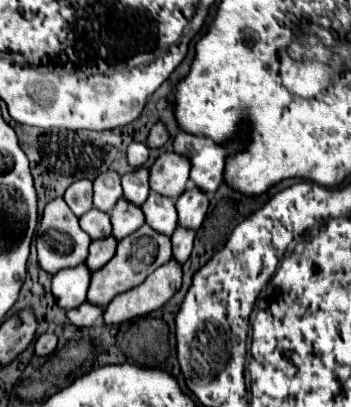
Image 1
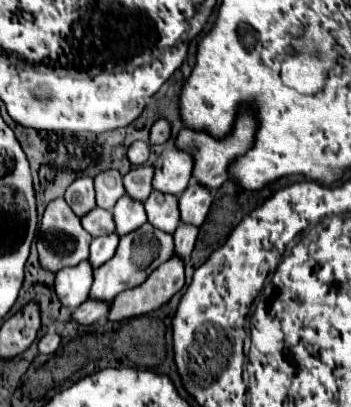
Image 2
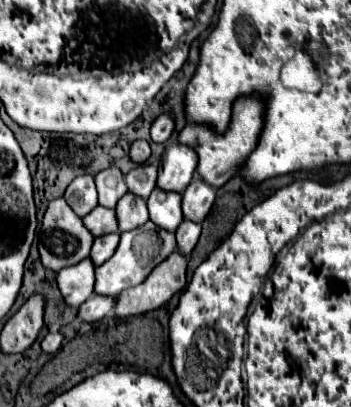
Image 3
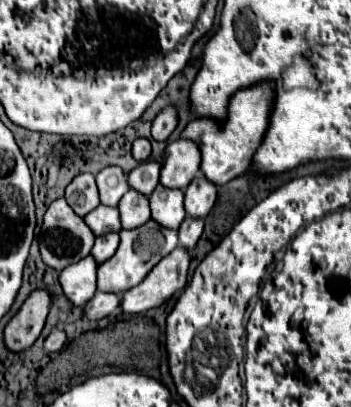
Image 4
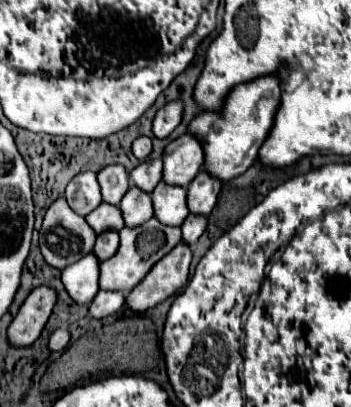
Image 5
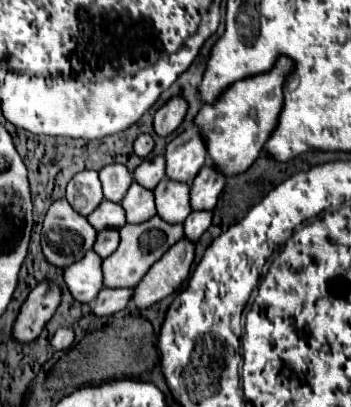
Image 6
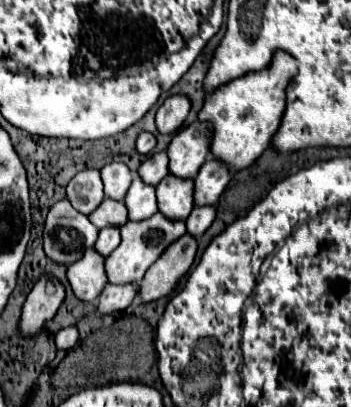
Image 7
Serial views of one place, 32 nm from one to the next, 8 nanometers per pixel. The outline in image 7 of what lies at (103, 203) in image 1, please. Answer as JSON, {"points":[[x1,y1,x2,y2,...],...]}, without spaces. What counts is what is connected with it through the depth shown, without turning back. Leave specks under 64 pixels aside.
{"points":[[112,162,100,170,102,182,104,182,104,194,112,200,124,200,130,184,132,184,132,172,126,164]]}

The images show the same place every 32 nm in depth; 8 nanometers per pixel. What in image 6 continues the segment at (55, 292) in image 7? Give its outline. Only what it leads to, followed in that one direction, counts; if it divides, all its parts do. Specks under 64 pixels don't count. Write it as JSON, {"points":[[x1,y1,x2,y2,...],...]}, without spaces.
{"points":[[44,282,38,284,26,298,26,302,20,308,20,314,12,326,12,338,16,342,34,342,44,324,52,318,60,304,60,288,50,284,44,290]]}

